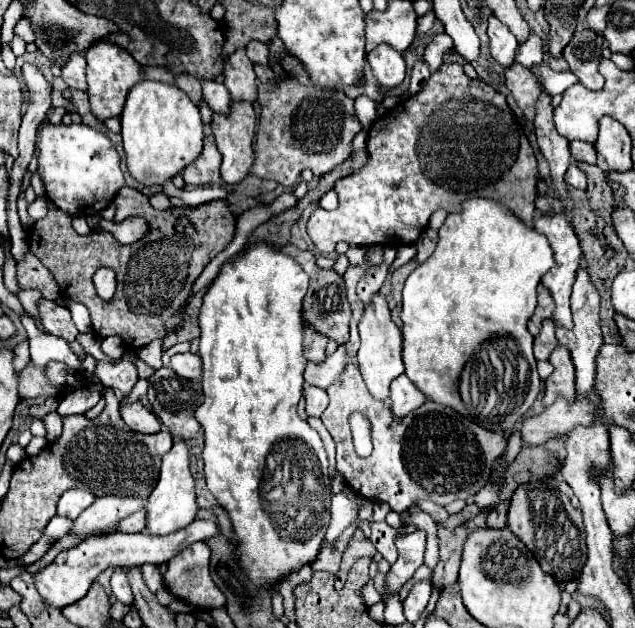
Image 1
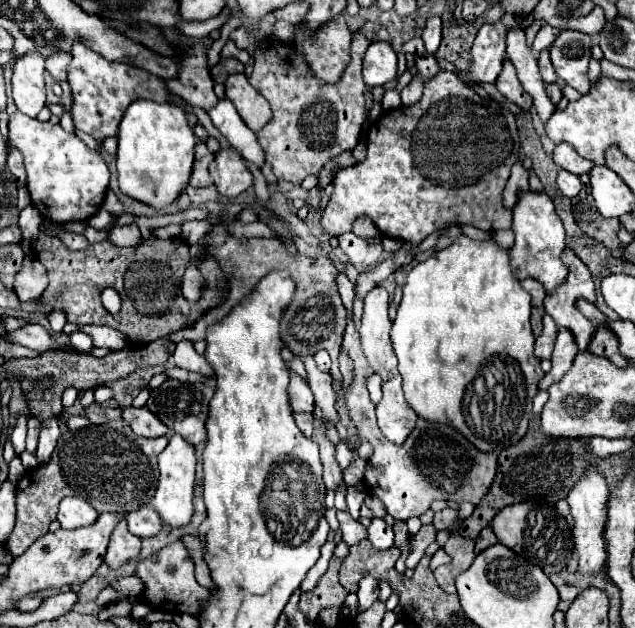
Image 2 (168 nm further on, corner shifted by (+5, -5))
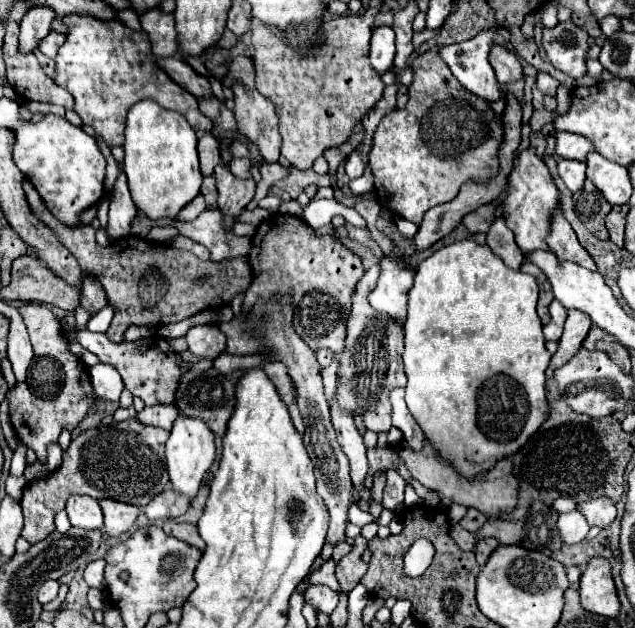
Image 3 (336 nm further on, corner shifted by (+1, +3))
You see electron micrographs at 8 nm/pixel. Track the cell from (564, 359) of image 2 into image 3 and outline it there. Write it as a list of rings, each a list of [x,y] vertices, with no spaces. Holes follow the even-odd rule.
[[[569,311],[563,335],[559,339],[559,349],[551,357],[551,365],[549,367],[557,369],[557,367],[565,365],[573,357],[573,353],[581,347],[581,343],[587,337],[589,329],[591,329],[591,321],[589,321],[589,317],[585,317],[585,313]]]

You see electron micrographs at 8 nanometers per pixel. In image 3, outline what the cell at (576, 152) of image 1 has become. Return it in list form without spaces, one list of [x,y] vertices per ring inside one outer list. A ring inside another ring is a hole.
[[[557,133],[557,145],[555,145],[555,155],[561,159],[573,159],[573,161],[585,161],[587,155],[593,151],[593,145],[585,141],[585,137],[575,135],[575,133]]]

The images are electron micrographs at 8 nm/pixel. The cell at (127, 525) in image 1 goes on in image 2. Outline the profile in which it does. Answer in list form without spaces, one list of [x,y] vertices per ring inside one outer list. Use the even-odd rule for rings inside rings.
[[[149,505],[141,507],[137,511],[131,511],[127,515],[127,523],[129,523],[129,531],[135,533],[137,537],[153,537],[163,527],[159,513],[153,511],[153,507],[149,507]]]

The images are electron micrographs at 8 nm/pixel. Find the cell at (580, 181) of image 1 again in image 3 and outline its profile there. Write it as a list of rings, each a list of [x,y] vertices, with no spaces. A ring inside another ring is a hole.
[[[559,159],[557,167],[559,167],[561,179],[565,181],[565,185],[567,185],[567,189],[571,193],[575,193],[575,191],[579,191],[583,187],[585,171],[587,171],[585,163],[581,163],[581,161],[569,161],[569,159]]]

